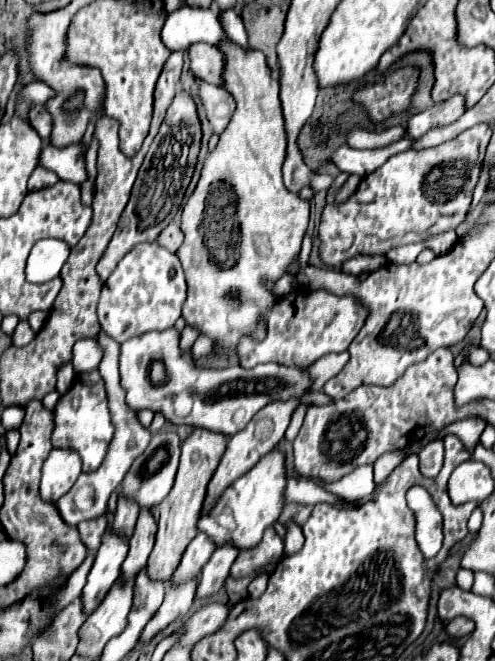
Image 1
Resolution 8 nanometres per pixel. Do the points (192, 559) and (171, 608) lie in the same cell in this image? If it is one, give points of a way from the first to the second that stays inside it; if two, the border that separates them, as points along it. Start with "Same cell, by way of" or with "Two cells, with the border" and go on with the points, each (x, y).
Two cells, with the border (170, 583), (174, 585), (181, 585), (190, 582), (191, 580), (198, 579)

